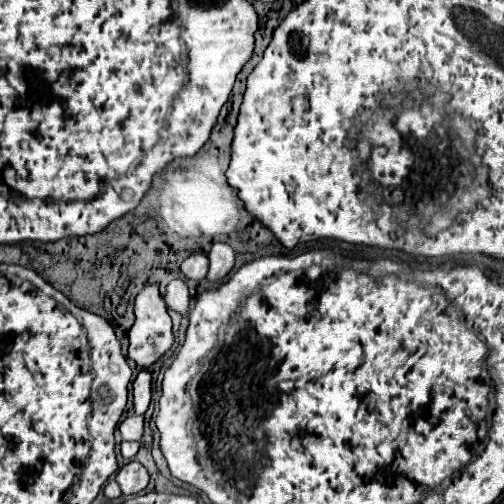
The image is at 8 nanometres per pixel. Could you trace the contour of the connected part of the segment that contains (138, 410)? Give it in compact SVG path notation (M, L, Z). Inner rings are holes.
M140 370L134 380L134 414L144 414L150 404L150 372Z

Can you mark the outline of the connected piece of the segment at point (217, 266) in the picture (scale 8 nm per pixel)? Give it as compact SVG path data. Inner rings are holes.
M216 242L208 254L210 258L210 272L208 272L208 280L216 282L222 280L234 266L236 262L236 252L232 250L230 244L226 242Z

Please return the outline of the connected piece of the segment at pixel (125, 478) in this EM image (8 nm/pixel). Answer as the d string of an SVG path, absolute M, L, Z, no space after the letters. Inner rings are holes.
M128 462L116 474L116 482L120 484L124 496L140 494L148 486L148 480L150 480L150 474L148 474L148 470L140 462Z

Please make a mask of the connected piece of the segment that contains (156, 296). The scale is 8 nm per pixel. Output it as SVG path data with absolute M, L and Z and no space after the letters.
M148 284L142 288L142 292L136 296L136 306L134 306L134 326L128 332L130 338L130 348L128 348L128 356L142 368L148 368L150 364L154 364L158 358L164 356L164 352L170 350L170 346L174 344L174 336L172 336L172 318L168 314L166 302L160 294L160 286L158 284Z

